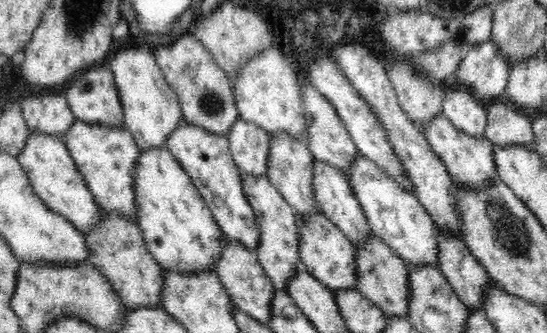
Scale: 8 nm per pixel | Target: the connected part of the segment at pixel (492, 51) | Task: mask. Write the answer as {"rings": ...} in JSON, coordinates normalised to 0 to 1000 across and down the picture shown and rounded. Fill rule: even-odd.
{"rings":[[[892,117],[850,144],[832,222],[837,258],[861,273],[883,309],[892,309],[921,288],[932,210],[927,177]]]}

